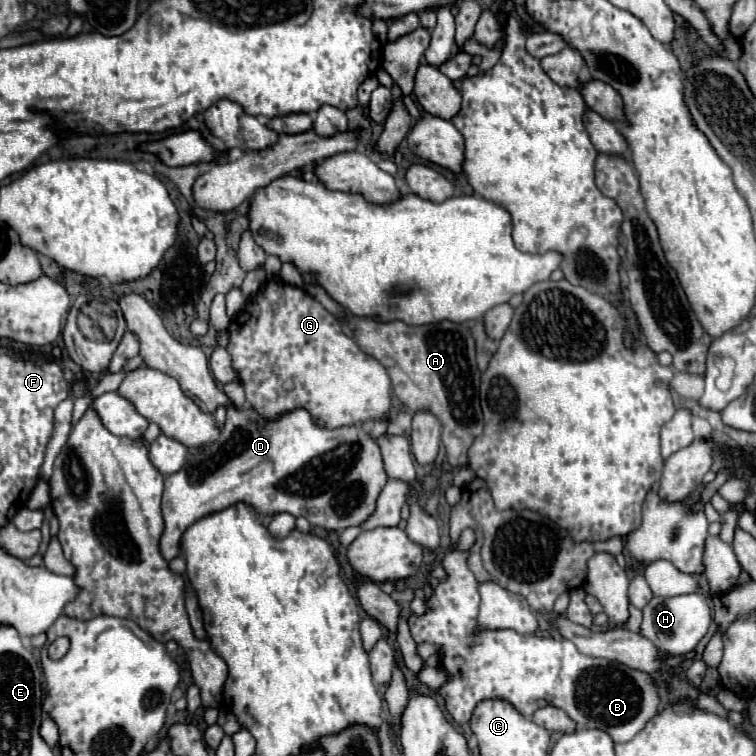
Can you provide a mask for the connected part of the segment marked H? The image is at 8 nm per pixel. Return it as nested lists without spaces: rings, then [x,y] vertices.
[[[693,592],[685,596],[673,596],[673,598],[659,598],[655,596],[647,608],[643,608],[643,624],[641,634],[649,638],[657,648],[669,652],[669,654],[685,654],[691,652],[699,640],[705,636],[707,628],[711,624],[711,608],[707,604],[707,598]]]

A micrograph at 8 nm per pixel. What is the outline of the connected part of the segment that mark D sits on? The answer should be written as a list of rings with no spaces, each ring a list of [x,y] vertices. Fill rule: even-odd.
[[[229,408],[227,422],[217,442],[193,454],[179,472],[165,478],[161,502],[165,532],[161,536],[161,552],[165,560],[177,558],[181,554],[181,538],[191,524],[209,514],[227,510],[229,506],[239,502],[253,506],[259,514],[265,516],[287,512],[295,518],[305,516],[311,526],[319,526],[325,530],[345,530],[349,526],[361,524],[363,520],[367,520],[367,516],[371,516],[371,512],[375,510],[375,500],[387,480],[389,478],[383,472],[379,446],[363,432],[361,426],[341,426],[335,430],[319,428],[305,410],[295,410],[283,414],[275,422],[267,422],[251,410]]]

